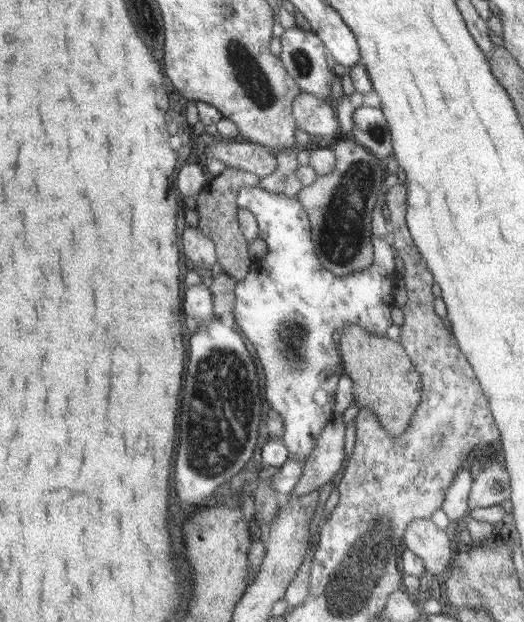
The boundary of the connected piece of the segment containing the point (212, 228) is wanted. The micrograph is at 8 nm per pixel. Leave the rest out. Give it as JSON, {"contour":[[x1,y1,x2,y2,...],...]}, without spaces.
{"contour":[[226,167,221,174,210,177,205,187,195,196,196,211,199,216,197,228,215,242,217,262,223,272,230,275,235,281,245,279,251,265,251,255,248,250,248,241,241,232,237,221,238,205,236,197,242,187,255,187,260,184,260,177,254,173]]}

